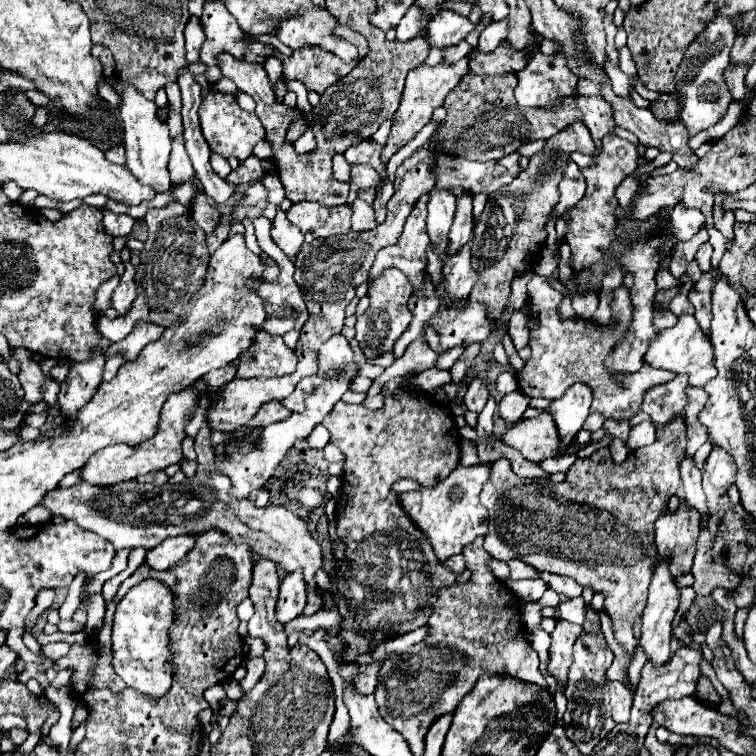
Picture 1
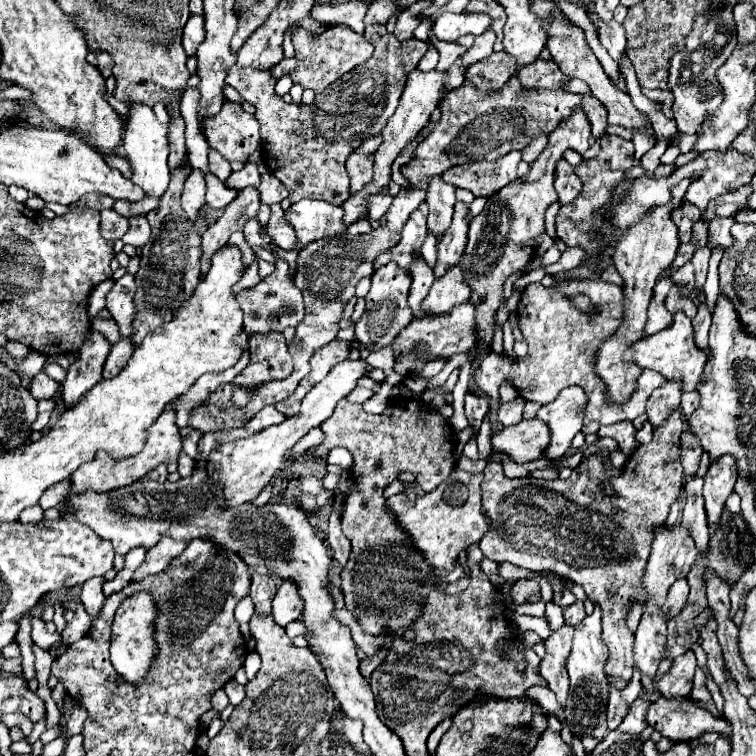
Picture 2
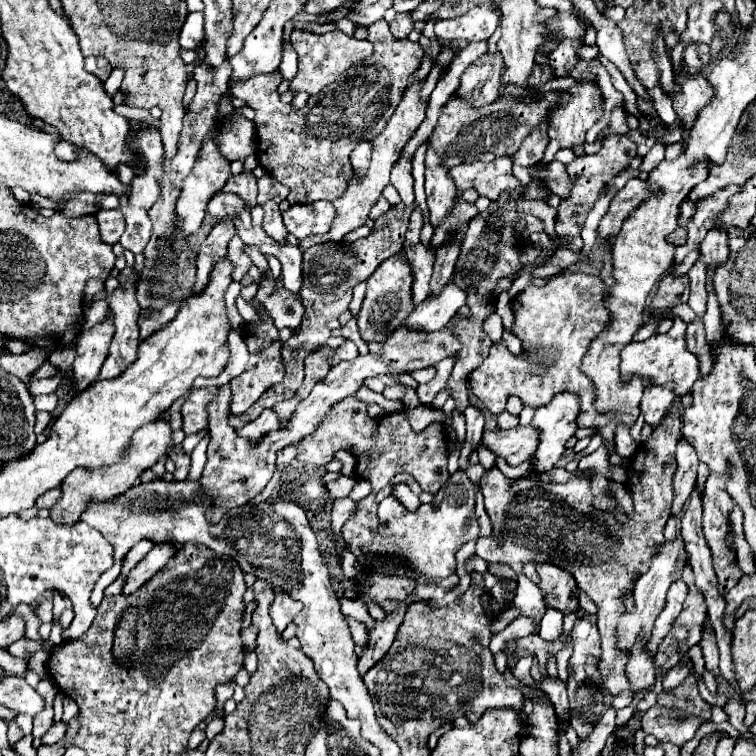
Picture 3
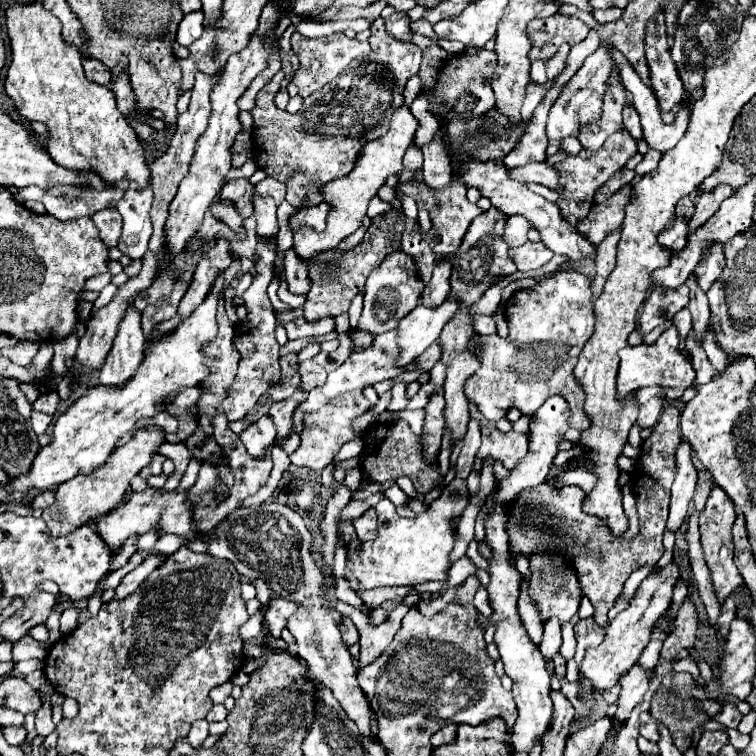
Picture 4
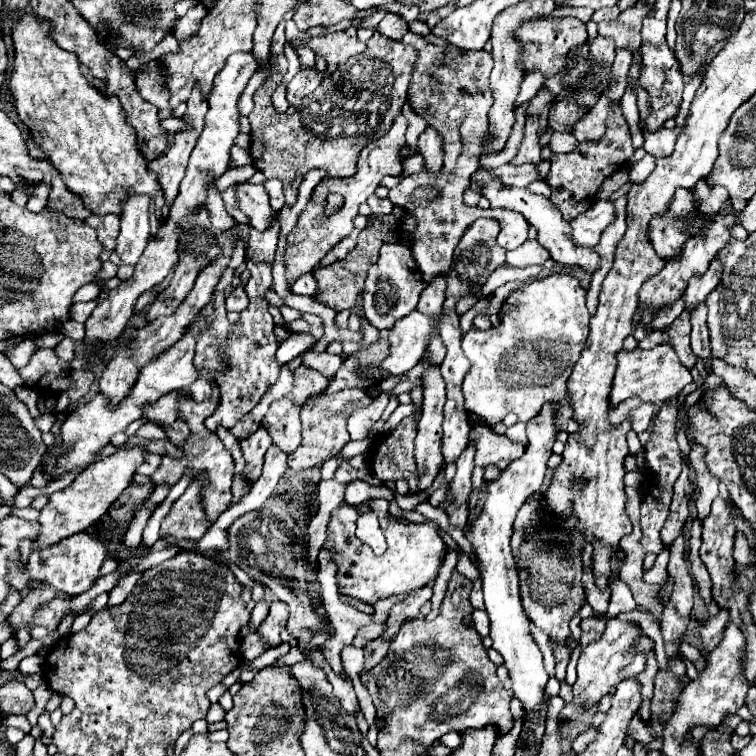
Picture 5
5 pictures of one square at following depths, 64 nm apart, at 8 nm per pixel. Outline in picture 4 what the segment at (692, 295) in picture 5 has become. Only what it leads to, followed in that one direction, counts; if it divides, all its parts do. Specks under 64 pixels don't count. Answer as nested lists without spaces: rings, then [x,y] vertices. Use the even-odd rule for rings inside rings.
[[[712,244],[712,248],[708,248],[708,252],[704,252],[704,260],[696,266],[696,272],[694,272],[696,278],[698,278],[698,284],[704,292],[722,274],[724,264],[726,264],[724,244]]]

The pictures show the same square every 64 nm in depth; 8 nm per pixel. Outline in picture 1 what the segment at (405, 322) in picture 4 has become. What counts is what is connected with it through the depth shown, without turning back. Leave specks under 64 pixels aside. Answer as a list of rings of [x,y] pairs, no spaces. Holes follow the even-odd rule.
[[[471,240],[456,252],[456,256],[450,256],[444,264],[444,282],[438,292],[446,292],[450,298],[460,300],[468,298],[472,286],[476,284],[476,270],[472,268],[472,242]]]

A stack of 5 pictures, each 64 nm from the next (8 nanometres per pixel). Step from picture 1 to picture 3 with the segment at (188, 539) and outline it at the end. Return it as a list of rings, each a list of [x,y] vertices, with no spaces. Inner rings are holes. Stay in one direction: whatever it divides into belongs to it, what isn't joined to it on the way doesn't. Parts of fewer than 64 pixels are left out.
[[[162,542],[156,544],[146,558],[128,574],[128,580],[124,584],[124,594],[132,594],[136,592],[146,580],[150,580],[156,572],[160,572],[164,568],[164,564],[178,552],[178,546],[170,544],[170,542]]]

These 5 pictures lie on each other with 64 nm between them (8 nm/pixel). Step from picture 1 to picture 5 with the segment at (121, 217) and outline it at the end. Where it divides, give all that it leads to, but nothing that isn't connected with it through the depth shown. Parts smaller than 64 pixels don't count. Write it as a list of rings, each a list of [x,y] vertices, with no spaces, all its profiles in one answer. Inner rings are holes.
[[[88,216],[84,220],[98,232],[98,240],[104,244],[106,250],[114,250],[116,246],[116,236],[120,232],[120,216]]]

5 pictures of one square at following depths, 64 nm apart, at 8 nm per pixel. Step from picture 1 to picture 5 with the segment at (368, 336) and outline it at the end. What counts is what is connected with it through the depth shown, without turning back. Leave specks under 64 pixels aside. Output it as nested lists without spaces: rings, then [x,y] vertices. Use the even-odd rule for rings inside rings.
[[[384,244],[380,248],[378,262],[368,270],[364,294],[362,294],[362,308],[364,318],[380,332],[392,330],[392,324],[400,318],[412,312],[418,304],[420,292],[424,290],[424,280],[420,276],[420,270],[416,268],[416,262],[412,260],[412,252],[404,244]]]

